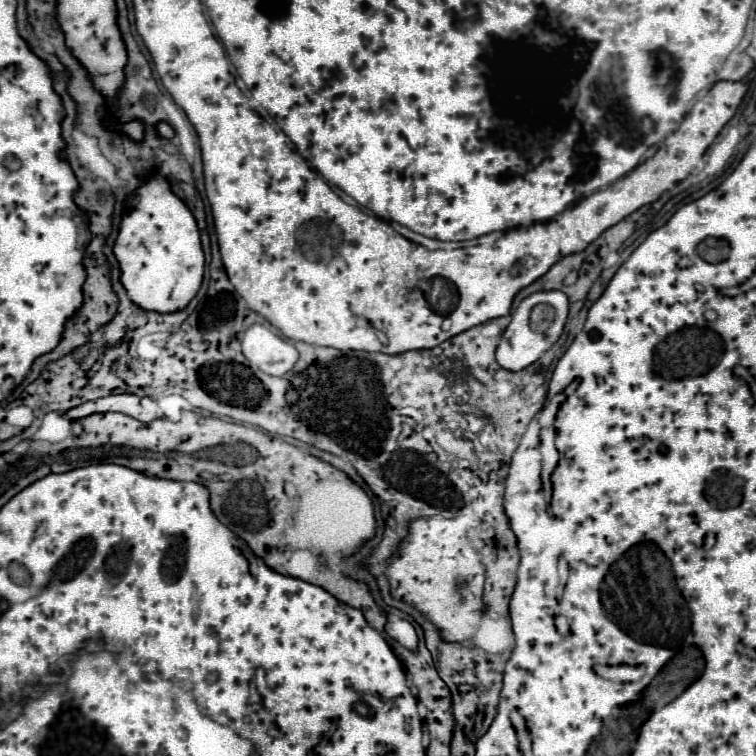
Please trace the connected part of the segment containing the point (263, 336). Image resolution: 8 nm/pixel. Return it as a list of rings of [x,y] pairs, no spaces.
[[[251,325],[243,335],[243,355],[267,375],[285,375],[299,359],[297,349],[263,325]]]

